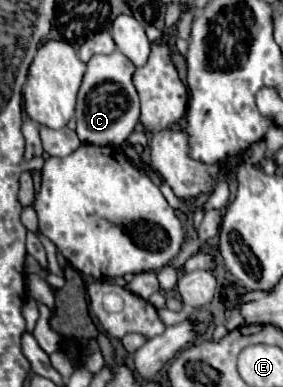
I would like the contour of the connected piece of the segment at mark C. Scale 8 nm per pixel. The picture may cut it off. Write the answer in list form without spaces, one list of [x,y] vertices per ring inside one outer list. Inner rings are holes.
[[[112,52],[106,56],[96,54],[88,60],[88,68],[82,86],[78,90],[78,102],[76,102],[76,134],[80,142],[98,144],[98,146],[120,146],[134,132],[140,118],[140,100],[132,84],[132,72],[134,72],[134,64],[120,52]]]

